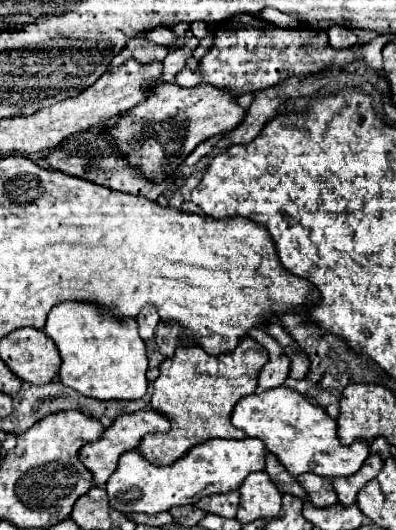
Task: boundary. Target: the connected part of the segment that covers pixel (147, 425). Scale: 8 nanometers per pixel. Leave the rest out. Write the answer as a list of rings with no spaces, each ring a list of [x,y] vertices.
[[[153,409],[135,411],[135,413],[125,413],[125,415],[117,417],[111,427],[105,429],[105,433],[101,435],[101,439],[83,445],[81,451],[79,451],[79,459],[81,459],[81,463],[91,471],[93,483],[95,483],[95,485],[105,485],[107,479],[109,479],[109,475],[111,475],[111,473],[115,471],[115,467],[117,467],[117,459],[119,459],[123,453],[135,449],[135,447],[139,445],[139,441],[141,441],[143,435],[147,435],[147,433],[165,433],[165,431],[169,431],[169,419],[167,419],[165,415],[153,411]]]

